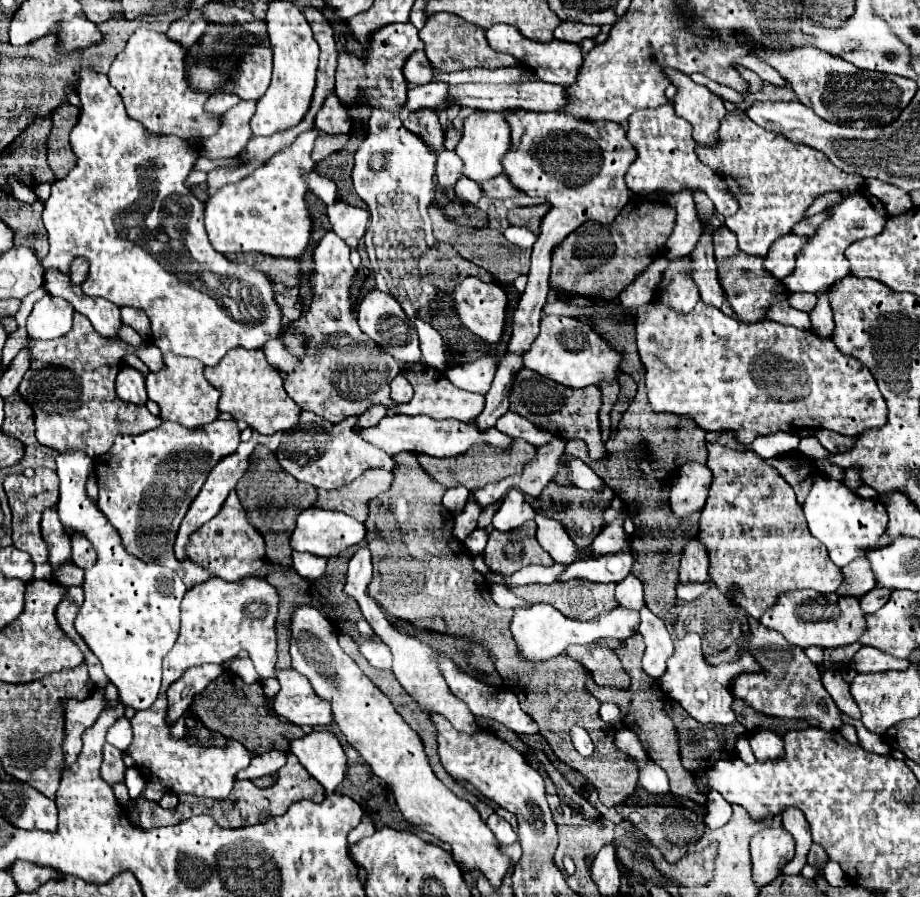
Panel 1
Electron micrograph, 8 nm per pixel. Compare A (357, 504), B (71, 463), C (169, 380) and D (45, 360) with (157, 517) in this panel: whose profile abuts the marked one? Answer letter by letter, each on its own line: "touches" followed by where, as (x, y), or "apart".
A: apart
B: touches (123, 544)
C: touches (189, 427)
D: touches (128, 434)

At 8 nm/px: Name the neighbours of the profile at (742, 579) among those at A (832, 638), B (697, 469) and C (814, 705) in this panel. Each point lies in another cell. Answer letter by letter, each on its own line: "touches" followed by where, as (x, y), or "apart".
A: touches (795, 590)
B: touches (709, 486)
C: touches (753, 617)

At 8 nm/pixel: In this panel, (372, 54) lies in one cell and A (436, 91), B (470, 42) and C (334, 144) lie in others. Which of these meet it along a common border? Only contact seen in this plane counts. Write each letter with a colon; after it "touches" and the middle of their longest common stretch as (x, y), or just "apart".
A: touches (404, 101)
B: touches (421, 40)
C: apart

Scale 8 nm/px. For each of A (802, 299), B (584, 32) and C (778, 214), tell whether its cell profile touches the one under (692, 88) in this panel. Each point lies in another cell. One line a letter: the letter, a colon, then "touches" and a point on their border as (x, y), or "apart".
A: apart
B: apart
C: touches (717, 134)

